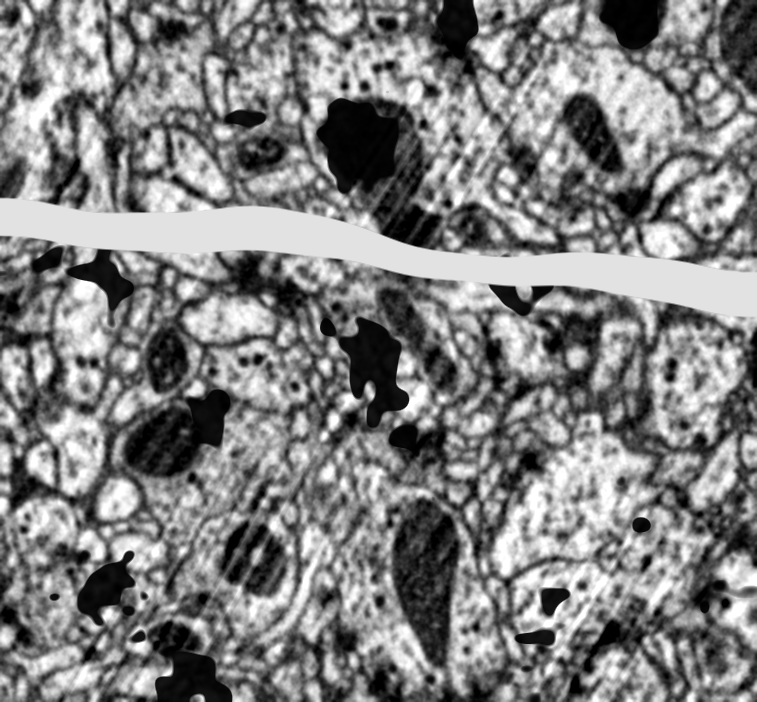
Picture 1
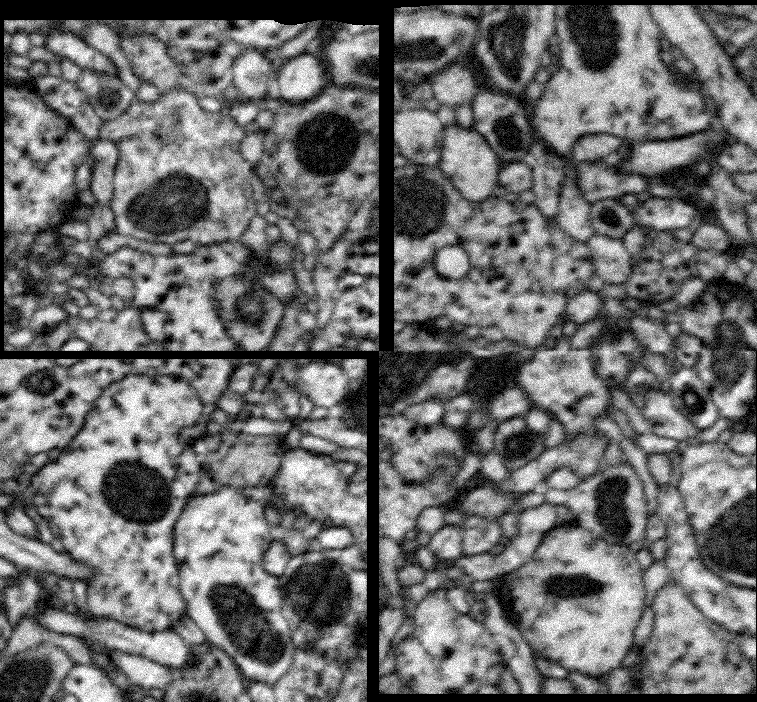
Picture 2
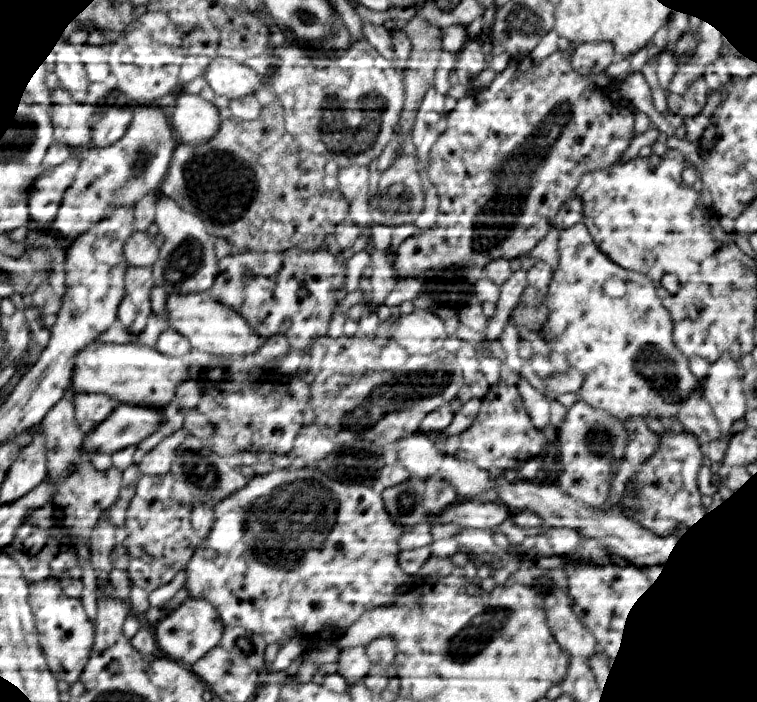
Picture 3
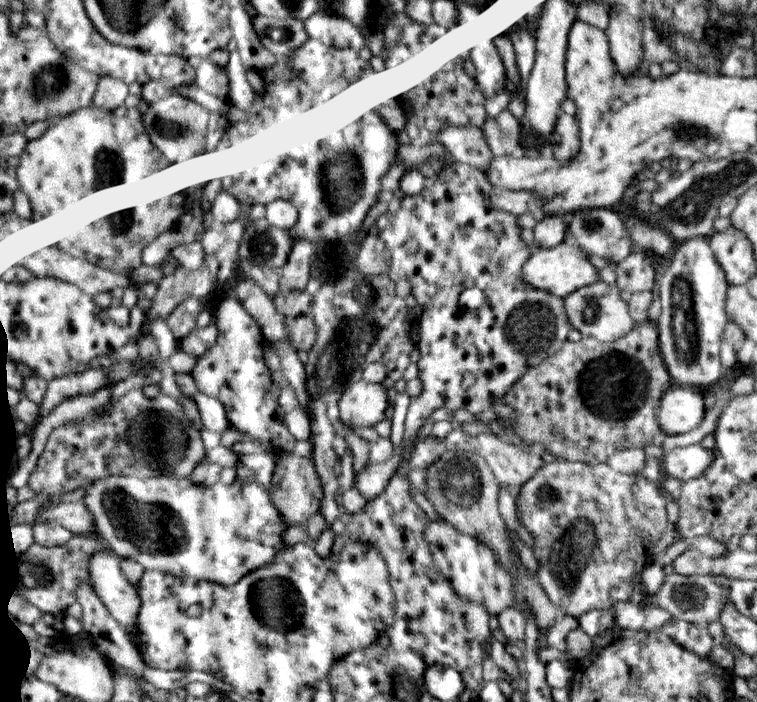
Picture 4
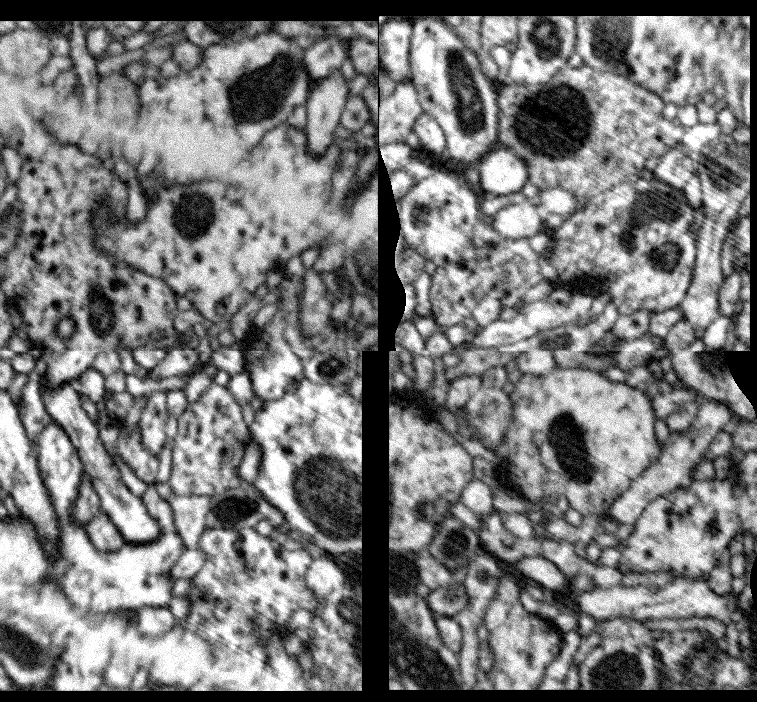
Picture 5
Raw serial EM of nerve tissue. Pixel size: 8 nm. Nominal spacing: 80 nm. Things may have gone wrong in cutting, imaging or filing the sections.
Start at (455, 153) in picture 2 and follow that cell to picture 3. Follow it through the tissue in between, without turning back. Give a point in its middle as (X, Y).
(208, 325)

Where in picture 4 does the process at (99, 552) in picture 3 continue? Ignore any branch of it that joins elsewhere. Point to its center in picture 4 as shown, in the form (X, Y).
(489, 68)

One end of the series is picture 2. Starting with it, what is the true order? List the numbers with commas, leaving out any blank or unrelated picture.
2, 4, 5, 3, 1

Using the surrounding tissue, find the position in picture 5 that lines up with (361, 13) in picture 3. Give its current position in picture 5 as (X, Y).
(628, 331)

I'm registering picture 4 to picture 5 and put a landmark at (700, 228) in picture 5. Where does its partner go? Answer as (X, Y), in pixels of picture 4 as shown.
(513, 541)

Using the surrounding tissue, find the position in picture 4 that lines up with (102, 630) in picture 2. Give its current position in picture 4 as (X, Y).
(148, 661)

